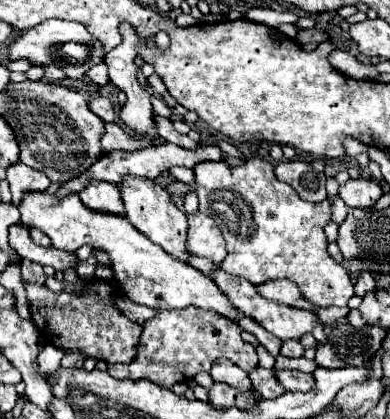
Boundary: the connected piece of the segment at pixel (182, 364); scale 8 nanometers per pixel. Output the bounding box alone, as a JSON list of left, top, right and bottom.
[107,307,257,387]

